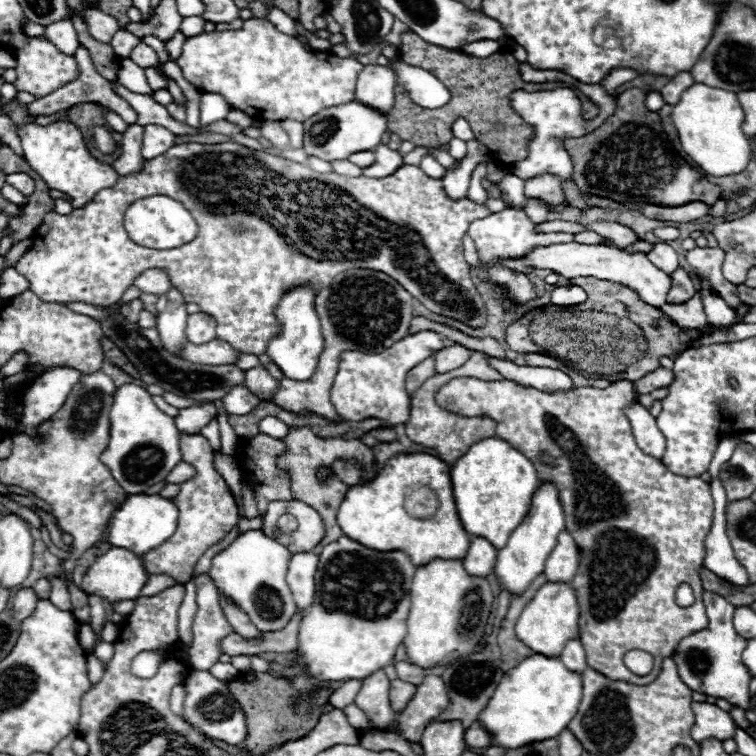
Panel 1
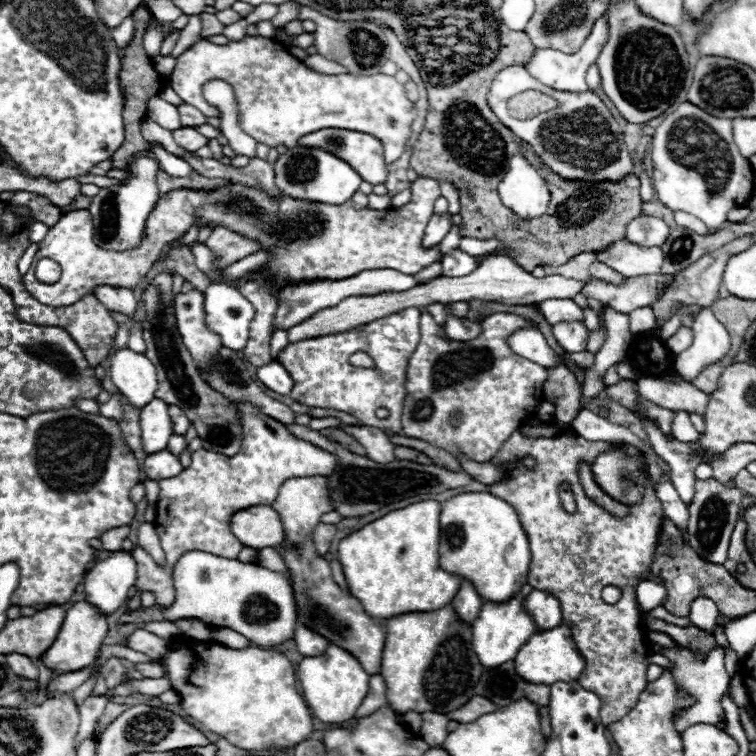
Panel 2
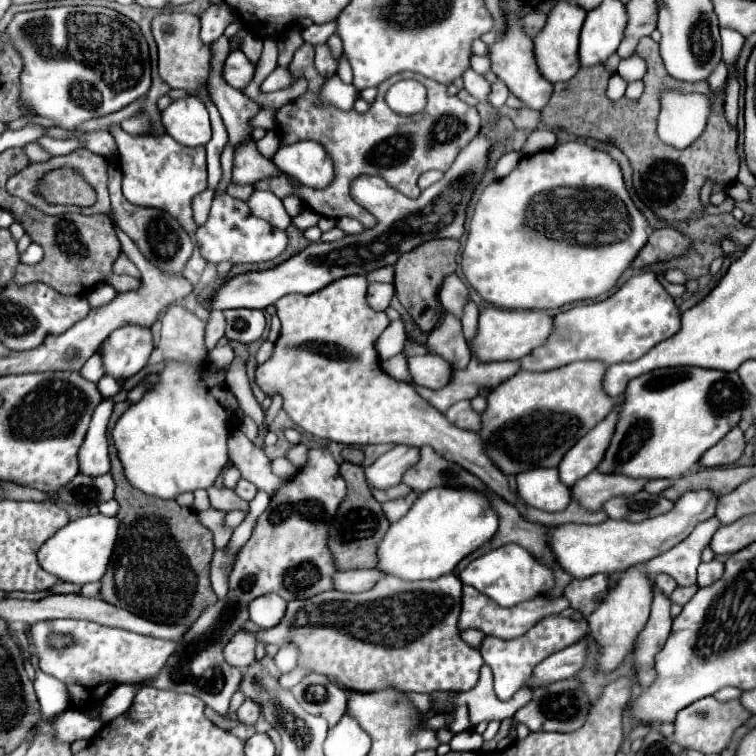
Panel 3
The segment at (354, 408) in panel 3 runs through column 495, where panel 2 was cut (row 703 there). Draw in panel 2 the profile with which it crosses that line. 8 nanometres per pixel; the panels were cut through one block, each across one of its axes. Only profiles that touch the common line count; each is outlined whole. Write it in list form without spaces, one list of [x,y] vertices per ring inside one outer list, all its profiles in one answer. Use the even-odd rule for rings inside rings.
[[[474,696],[472,700],[468,700],[464,706],[460,706],[458,710],[452,710],[448,712],[448,720],[454,720],[454,722],[474,722],[478,720],[482,714],[488,714],[488,712],[494,712],[496,710],[496,704],[492,704],[490,700],[484,700],[482,696]]]

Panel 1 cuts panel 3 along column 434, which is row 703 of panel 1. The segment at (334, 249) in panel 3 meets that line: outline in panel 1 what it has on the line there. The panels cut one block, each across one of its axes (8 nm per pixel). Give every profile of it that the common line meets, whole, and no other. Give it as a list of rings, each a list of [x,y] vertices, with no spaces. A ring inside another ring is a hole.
[[[190,670],[186,682],[184,682],[186,698],[184,698],[184,718],[194,728],[198,728],[202,734],[206,734],[212,740],[222,740],[230,744],[230,740],[244,740],[246,738],[246,718],[240,708],[240,704],[234,700],[234,696],[228,692],[226,682],[214,678],[210,672]]]

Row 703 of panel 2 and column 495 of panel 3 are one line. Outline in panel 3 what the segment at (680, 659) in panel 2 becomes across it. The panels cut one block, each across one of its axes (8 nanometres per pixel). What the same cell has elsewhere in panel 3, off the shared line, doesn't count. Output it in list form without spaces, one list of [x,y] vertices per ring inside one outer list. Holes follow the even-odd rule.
[[[482,666],[480,670],[480,680],[474,688],[458,694],[448,694],[446,702],[452,704],[452,714],[454,722],[450,724],[452,732],[462,732],[462,730],[474,730],[480,722],[492,722],[492,720],[504,720],[512,718],[516,710],[520,710],[524,704],[532,700],[532,690],[522,688],[512,696],[512,700],[498,700],[494,694],[494,684],[492,684],[492,670],[488,666]]]

